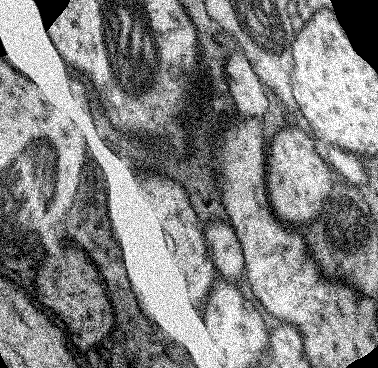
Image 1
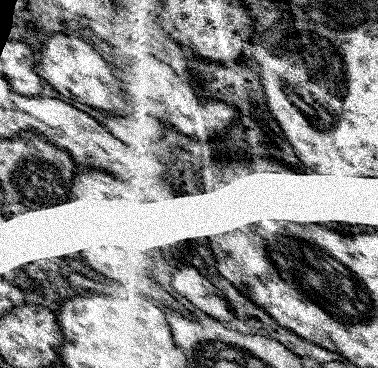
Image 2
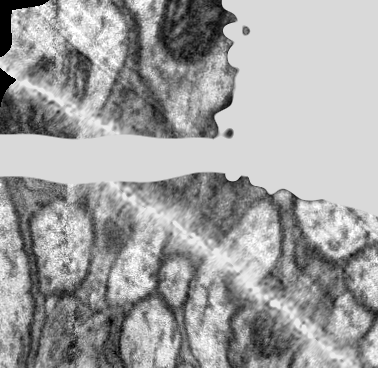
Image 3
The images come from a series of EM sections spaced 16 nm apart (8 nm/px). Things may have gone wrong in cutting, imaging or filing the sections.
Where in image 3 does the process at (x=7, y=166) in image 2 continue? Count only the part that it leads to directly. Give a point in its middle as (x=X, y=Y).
(x=267, y=335)

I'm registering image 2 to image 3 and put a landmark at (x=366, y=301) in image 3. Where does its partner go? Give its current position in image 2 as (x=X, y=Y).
(x=8, y=317)

